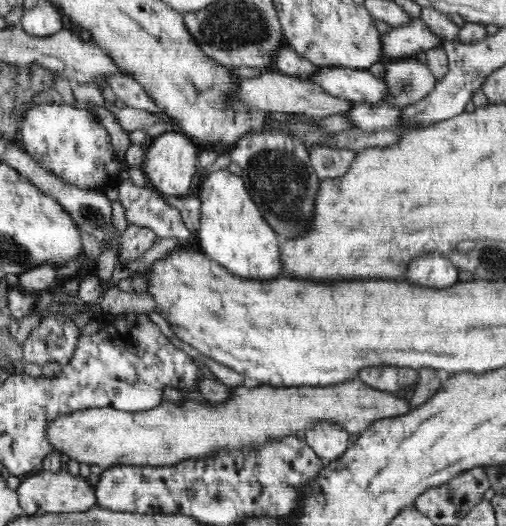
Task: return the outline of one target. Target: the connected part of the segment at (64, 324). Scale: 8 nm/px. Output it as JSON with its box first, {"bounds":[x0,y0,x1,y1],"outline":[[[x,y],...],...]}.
{"bounds":[20,312,82,364],"outline":[[[53,312],[41,318],[28,337],[20,345],[25,362],[43,364],[68,363],[76,351],[82,335],[72,317]]]}

